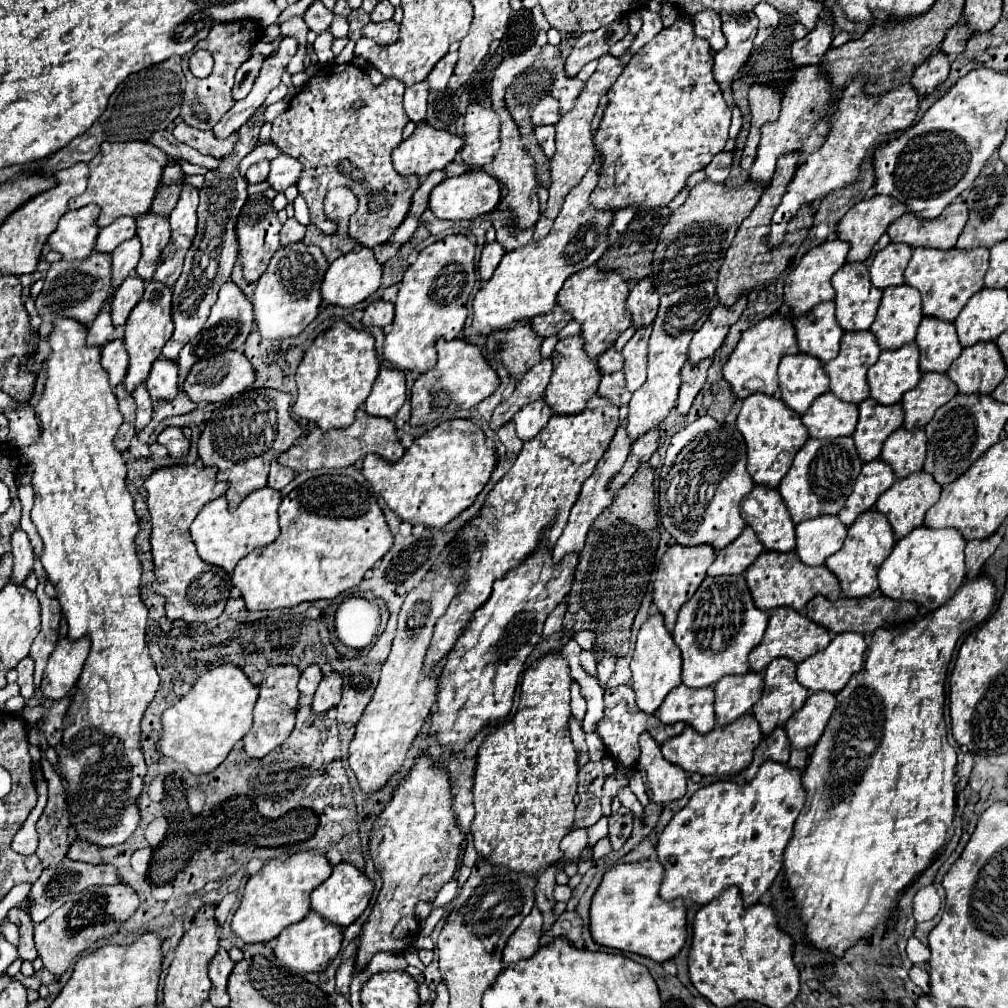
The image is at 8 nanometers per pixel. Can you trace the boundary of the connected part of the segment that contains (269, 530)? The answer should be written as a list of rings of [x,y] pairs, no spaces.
[[[261,488],[251,492],[235,512],[227,510],[227,498],[221,496],[217,500],[211,500],[193,520],[191,524],[191,538],[197,546],[199,556],[213,564],[225,568],[229,574],[235,570],[237,562],[249,554],[251,550],[259,546],[271,544],[279,536],[279,524],[277,524],[277,508],[281,504],[281,492],[275,488]]]

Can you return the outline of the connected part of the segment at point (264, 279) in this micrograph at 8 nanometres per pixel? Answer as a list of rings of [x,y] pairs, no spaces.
[[[303,242],[283,246],[273,254],[267,272],[259,278],[253,294],[255,322],[263,338],[275,340],[281,336],[297,336],[317,318],[321,304],[319,288],[327,268],[329,262],[321,248],[305,246]]]

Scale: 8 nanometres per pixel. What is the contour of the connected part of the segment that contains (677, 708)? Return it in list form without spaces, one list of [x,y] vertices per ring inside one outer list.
[[[687,686],[673,688],[659,710],[659,720],[663,724],[685,722],[693,726],[699,734],[707,734],[715,728],[713,714],[713,688],[709,690],[689,690]]]

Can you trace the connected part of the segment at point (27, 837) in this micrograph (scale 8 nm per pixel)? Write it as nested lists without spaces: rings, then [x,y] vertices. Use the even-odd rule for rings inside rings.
[[[37,800],[37,806],[33,808],[33,812],[29,814],[29,818],[25,820],[25,826],[15,834],[13,838],[13,850],[22,855],[34,854],[38,847],[39,836],[36,831],[36,823],[45,808],[47,800]]]

